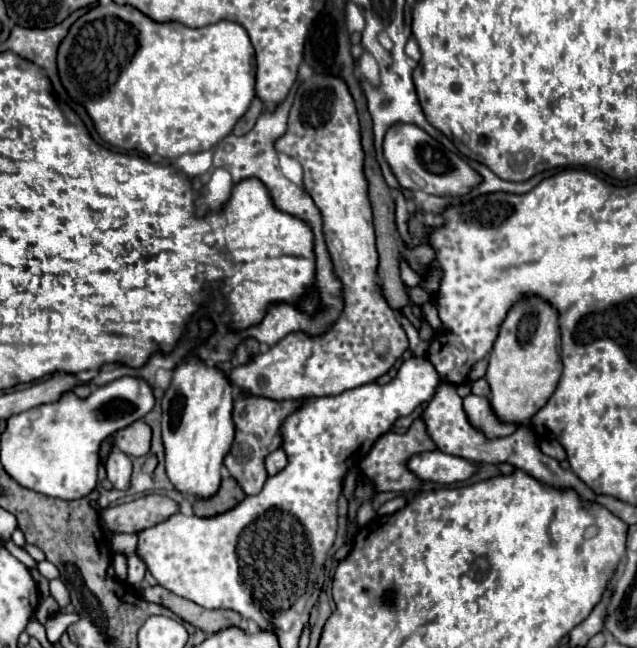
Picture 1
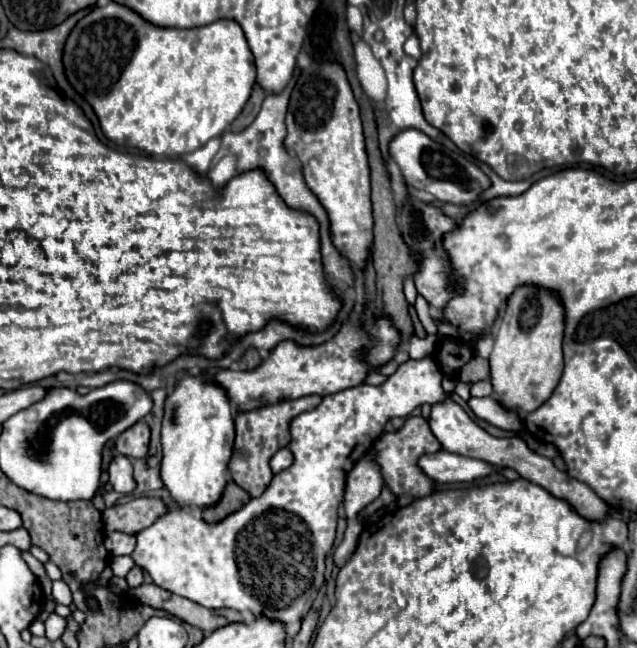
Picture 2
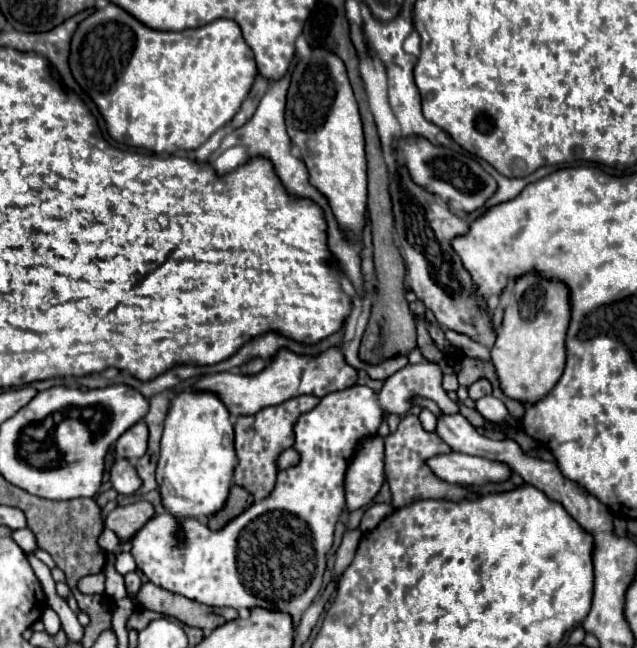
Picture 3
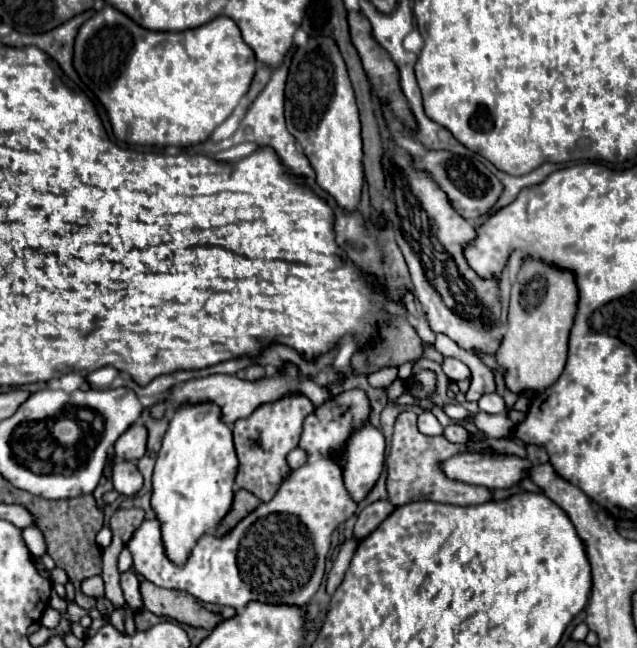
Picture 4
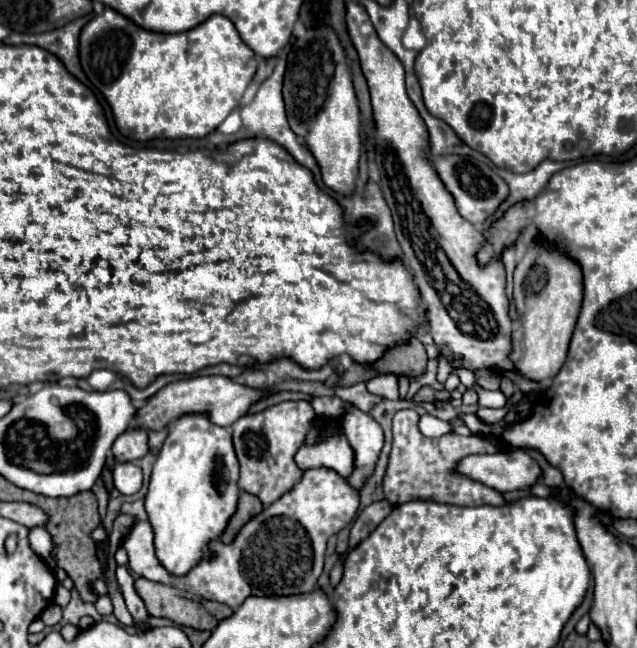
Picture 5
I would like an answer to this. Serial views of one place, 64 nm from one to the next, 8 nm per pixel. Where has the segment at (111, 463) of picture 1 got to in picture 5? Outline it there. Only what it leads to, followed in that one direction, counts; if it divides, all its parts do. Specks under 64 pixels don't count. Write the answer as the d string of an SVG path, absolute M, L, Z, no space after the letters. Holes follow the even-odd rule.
M134 462L116 464L112 474L114 474L114 488L122 494L136 494L142 488L142 470Z

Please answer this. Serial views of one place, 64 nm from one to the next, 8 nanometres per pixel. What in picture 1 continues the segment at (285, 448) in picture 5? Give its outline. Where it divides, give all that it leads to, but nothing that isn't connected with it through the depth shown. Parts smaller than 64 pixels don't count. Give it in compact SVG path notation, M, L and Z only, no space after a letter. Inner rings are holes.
M240 394L234 400L232 420L234 420L234 426L236 426L236 438L232 442L230 452L224 458L224 466L228 468L230 476L240 484L240 488L246 494L258 494L262 490L262 486L268 478L268 474L264 470L264 458L266 458L266 454L280 448L282 436L280 436L278 428L284 422L284 418L288 414L292 414L298 406L300 406L300 402L294 402L294 400L276 402L272 398L252 396L252 394Z

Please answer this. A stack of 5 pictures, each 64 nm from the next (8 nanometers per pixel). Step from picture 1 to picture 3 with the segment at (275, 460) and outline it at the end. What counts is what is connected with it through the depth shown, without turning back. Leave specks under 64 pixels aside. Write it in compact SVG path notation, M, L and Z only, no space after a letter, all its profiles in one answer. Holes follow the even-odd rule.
M288 448L288 450L284 450L284 452L278 456L278 460L276 460L276 464L278 464L278 470L286 470L286 468L294 466L296 462L298 462L298 452L296 452L294 448Z

